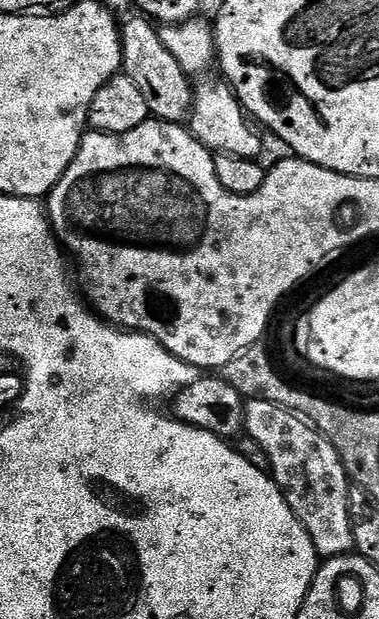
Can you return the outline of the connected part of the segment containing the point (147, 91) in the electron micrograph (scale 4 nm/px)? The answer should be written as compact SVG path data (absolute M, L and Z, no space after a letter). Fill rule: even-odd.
M136 16L120 27L121 69L139 87L147 99L147 108L154 119L162 122L184 123L193 113L194 83L190 75L179 68L179 60L167 52L158 27L144 16ZM190 82L190 83L189 83Z

